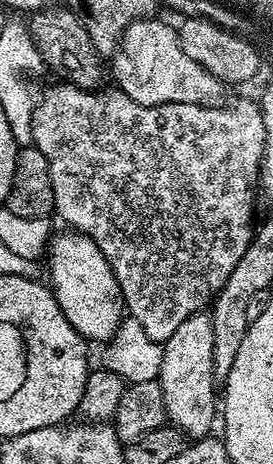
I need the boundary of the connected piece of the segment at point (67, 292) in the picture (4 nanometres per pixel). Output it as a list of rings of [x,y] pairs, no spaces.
[[[77,231],[65,232],[55,232],[48,244],[48,284],[54,291],[54,298],[60,303],[60,311],[64,311],[68,323],[72,323],[79,335],[90,343],[111,341],[124,320],[122,292],[116,283],[116,275],[92,239]]]

